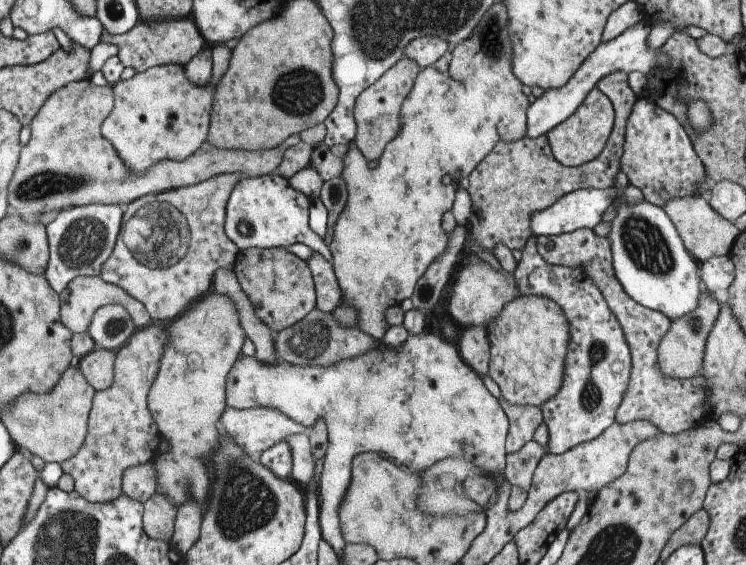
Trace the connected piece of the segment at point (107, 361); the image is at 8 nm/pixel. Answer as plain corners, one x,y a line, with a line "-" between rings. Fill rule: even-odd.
96,348
80,359
78,370
96,391
106,390
112,384
115,354
115,350

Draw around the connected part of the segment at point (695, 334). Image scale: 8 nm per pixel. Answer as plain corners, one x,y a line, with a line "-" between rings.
702,286
701,300
698,306
688,315
680,319
672,319
664,337
657,348
657,363
660,372
673,379
691,379
701,372
705,344
718,318
721,305
710,296
710,292

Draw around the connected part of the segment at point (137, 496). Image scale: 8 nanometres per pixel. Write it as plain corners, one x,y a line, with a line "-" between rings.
153,460
146,464
130,467
124,471
122,479
122,492
132,500
144,504
154,496
157,480

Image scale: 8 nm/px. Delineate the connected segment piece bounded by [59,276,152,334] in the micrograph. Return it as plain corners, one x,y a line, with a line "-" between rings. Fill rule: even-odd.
77,276
73,278
65,290
59,294
59,299
61,300
60,316
62,324
65,324
72,334
86,333
87,326
96,309
111,304
122,305
125,309
128,309
131,319
139,327
145,327
152,323
151,316
139,300
130,296
123,288
112,283
107,283
99,276

